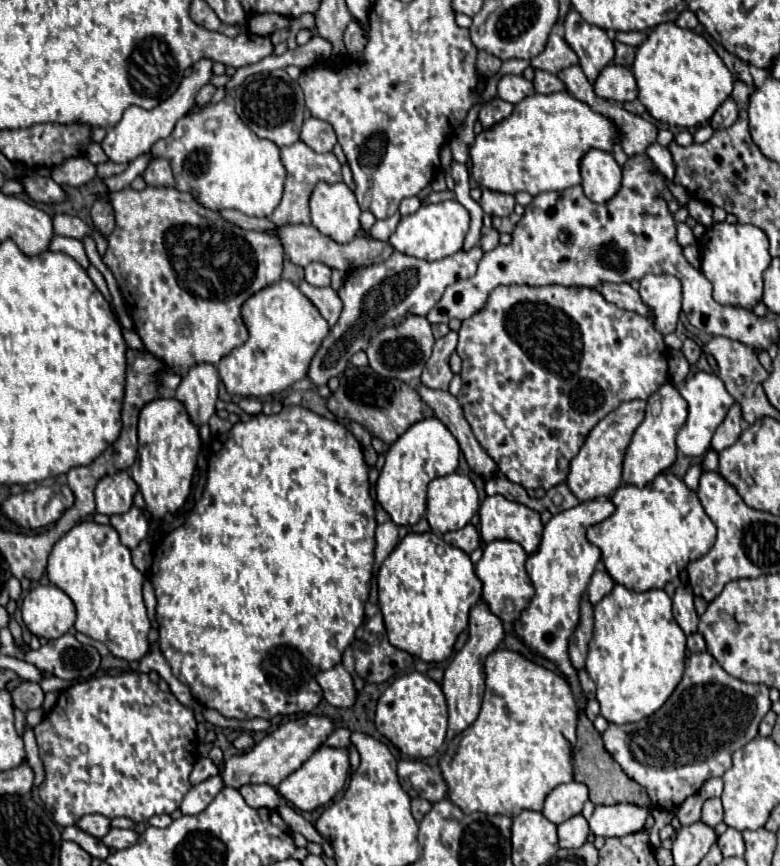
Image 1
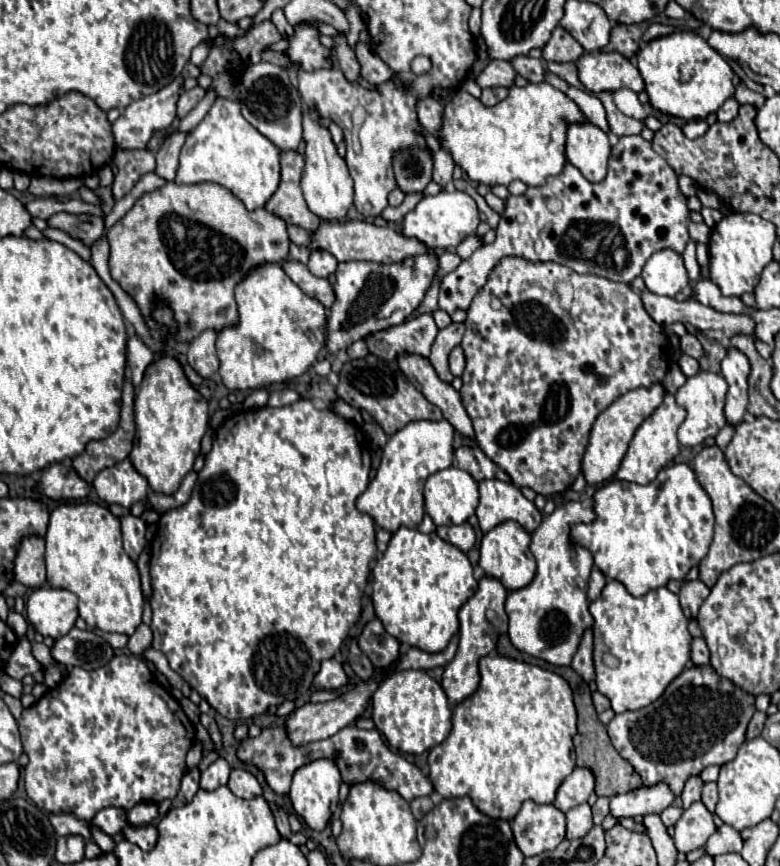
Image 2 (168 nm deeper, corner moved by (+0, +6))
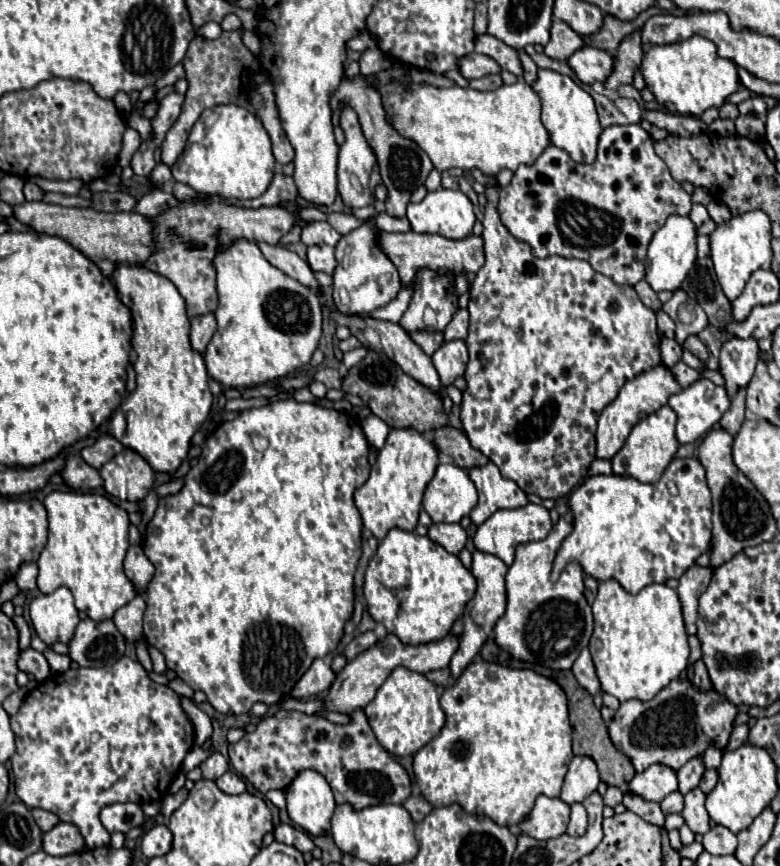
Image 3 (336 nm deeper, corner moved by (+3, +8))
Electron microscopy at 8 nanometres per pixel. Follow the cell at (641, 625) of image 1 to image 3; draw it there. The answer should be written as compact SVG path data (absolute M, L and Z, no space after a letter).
M617 580L599 582L599 594L593 602L595 630L589 642L589 651L593 656L601 690L615 696L619 702L625 700L651 700L661 688L675 680L687 666L689 644L687 632L681 616L679 596L667 584L649 584L639 594L629 594Z

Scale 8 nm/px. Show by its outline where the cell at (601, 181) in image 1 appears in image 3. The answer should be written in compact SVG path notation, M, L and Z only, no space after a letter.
M539 70L537 80L531 82L531 88L541 98L541 122L549 132L551 144L557 148L563 148L571 154L575 162L587 162L591 164L597 154L597 140L603 132L599 126L595 102L581 86L577 86L569 76L563 76L559 72L551 70Z

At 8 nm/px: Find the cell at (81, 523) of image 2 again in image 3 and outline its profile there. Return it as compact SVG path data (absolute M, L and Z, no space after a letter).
M51 492L45 496L49 540L37 560L37 588L43 594L59 586L71 590L75 606L93 620L113 618L115 610L137 596L133 584L123 572L123 558L129 548L129 518L115 502L101 494Z

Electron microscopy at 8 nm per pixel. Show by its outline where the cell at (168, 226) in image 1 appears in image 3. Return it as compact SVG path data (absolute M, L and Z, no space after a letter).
M213 196L211 200L213 200L211 204L181 202L181 206L171 208L161 216L153 218L155 238L159 246L155 248L155 254L143 264L149 270L169 278L177 286L177 290L187 302L189 318L215 312L217 308L215 268L213 268L213 256L217 252L217 246L229 244L241 236L251 242L277 244L279 238L291 232L293 226L297 224L297 218L279 206L245 210L245 208L235 208L231 204L225 204L219 196Z

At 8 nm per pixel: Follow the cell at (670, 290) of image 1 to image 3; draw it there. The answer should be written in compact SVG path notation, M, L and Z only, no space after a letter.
M671 214L667 218L667 222L663 224L663 228L659 228L653 234L653 240L649 244L649 252L647 252L647 274L645 280L649 282L649 286L655 292L661 290L677 290L681 286L681 282L685 280L685 276L689 274L689 270L693 268L695 260L697 260L697 226L691 222L689 216L675 216Z

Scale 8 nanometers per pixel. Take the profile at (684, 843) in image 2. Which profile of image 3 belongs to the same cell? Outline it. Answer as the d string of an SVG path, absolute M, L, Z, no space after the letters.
M693 788L685 794L685 808L681 814L695 834L705 834L709 830L709 814L705 810L705 794L701 788Z

